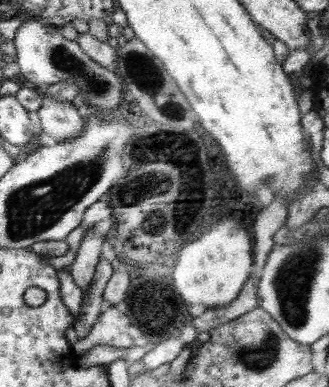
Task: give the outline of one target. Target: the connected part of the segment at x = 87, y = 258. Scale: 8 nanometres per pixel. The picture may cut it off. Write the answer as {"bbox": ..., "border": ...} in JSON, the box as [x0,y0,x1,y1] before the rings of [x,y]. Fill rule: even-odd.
{"bbox":[69,226,105,292],"border":[[[90,226],[84,234],[69,274],[82,292],[88,292],[90,289],[97,263],[101,258],[101,245],[104,240],[105,236],[96,234],[94,226]]]}

